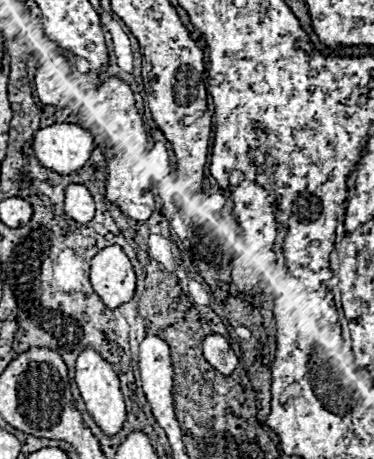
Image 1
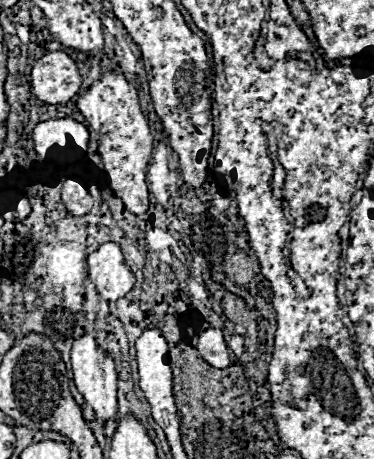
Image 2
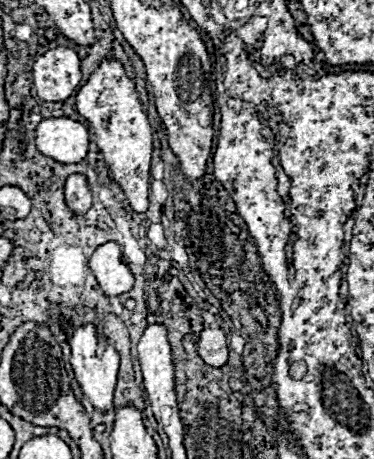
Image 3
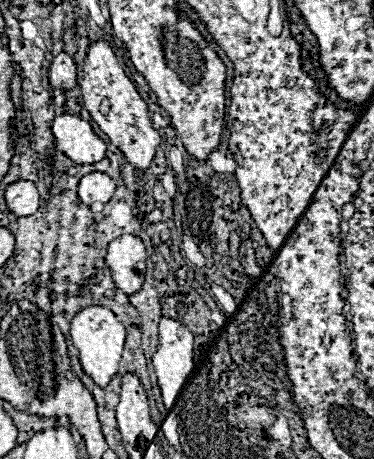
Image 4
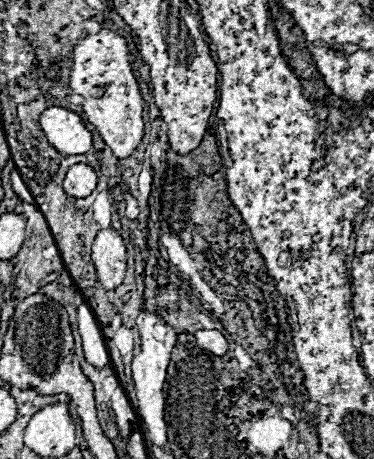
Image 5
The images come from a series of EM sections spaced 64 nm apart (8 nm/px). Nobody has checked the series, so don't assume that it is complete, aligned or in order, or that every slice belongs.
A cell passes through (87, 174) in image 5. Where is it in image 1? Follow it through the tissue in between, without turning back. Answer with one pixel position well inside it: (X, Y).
(80, 205)

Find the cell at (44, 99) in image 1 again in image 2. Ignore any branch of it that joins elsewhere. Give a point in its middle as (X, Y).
(56, 79)

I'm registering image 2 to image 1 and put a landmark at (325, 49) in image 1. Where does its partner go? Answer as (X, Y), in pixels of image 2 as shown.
(329, 53)

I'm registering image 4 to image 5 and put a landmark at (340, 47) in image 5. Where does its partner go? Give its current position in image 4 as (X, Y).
(349, 64)

